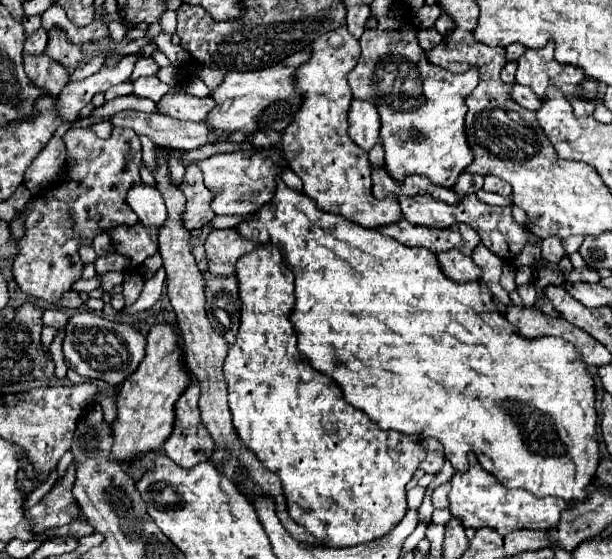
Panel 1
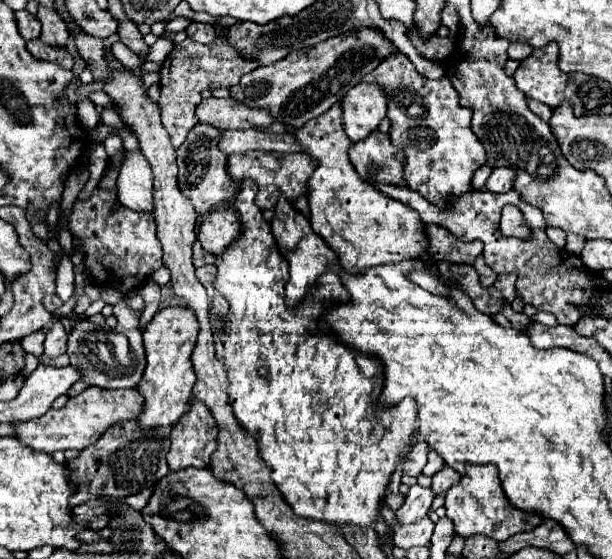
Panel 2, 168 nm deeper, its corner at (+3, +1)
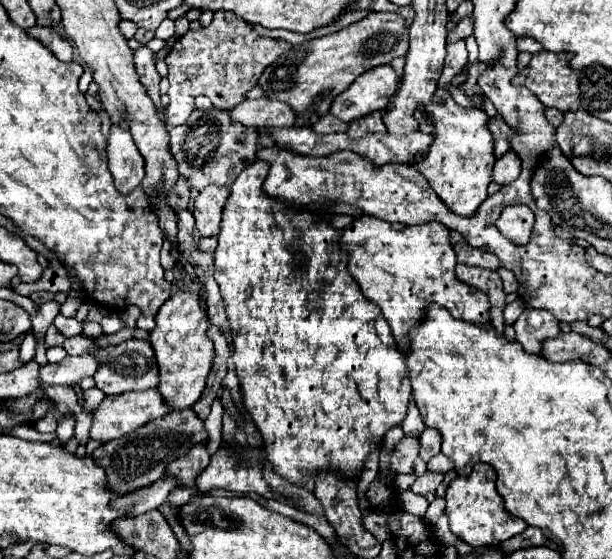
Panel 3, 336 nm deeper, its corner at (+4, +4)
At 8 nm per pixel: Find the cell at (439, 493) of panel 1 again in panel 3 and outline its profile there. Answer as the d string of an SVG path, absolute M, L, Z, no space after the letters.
M438 454L438 456L434 456L432 460L428 460L428 470L430 472L450 472L454 468L454 464L452 464L452 460L450 458L446 458L444 454Z

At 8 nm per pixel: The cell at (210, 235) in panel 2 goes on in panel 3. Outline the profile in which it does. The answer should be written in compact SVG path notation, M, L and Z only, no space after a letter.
M206 186L198 192L192 204L192 214L196 218L196 228L200 236L216 236L220 232L222 210L228 194L230 190L224 186Z

